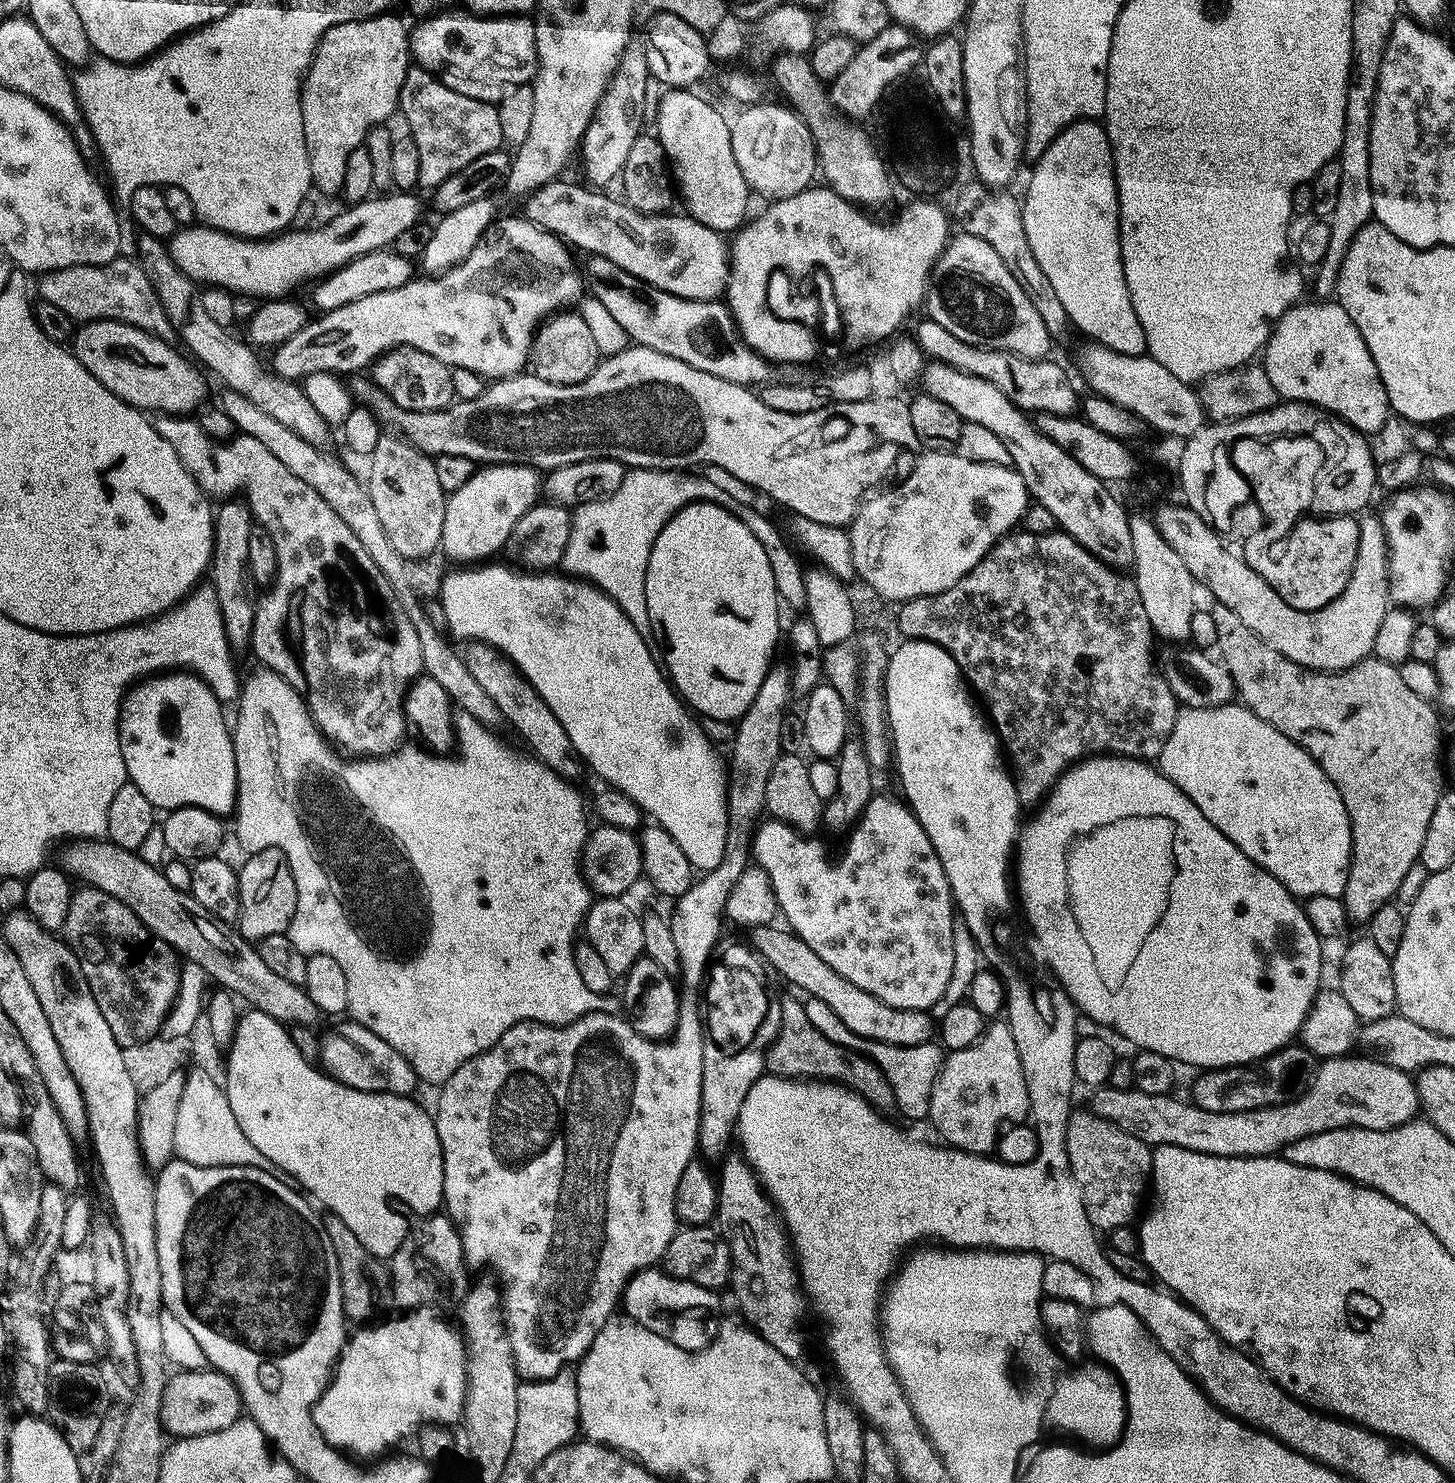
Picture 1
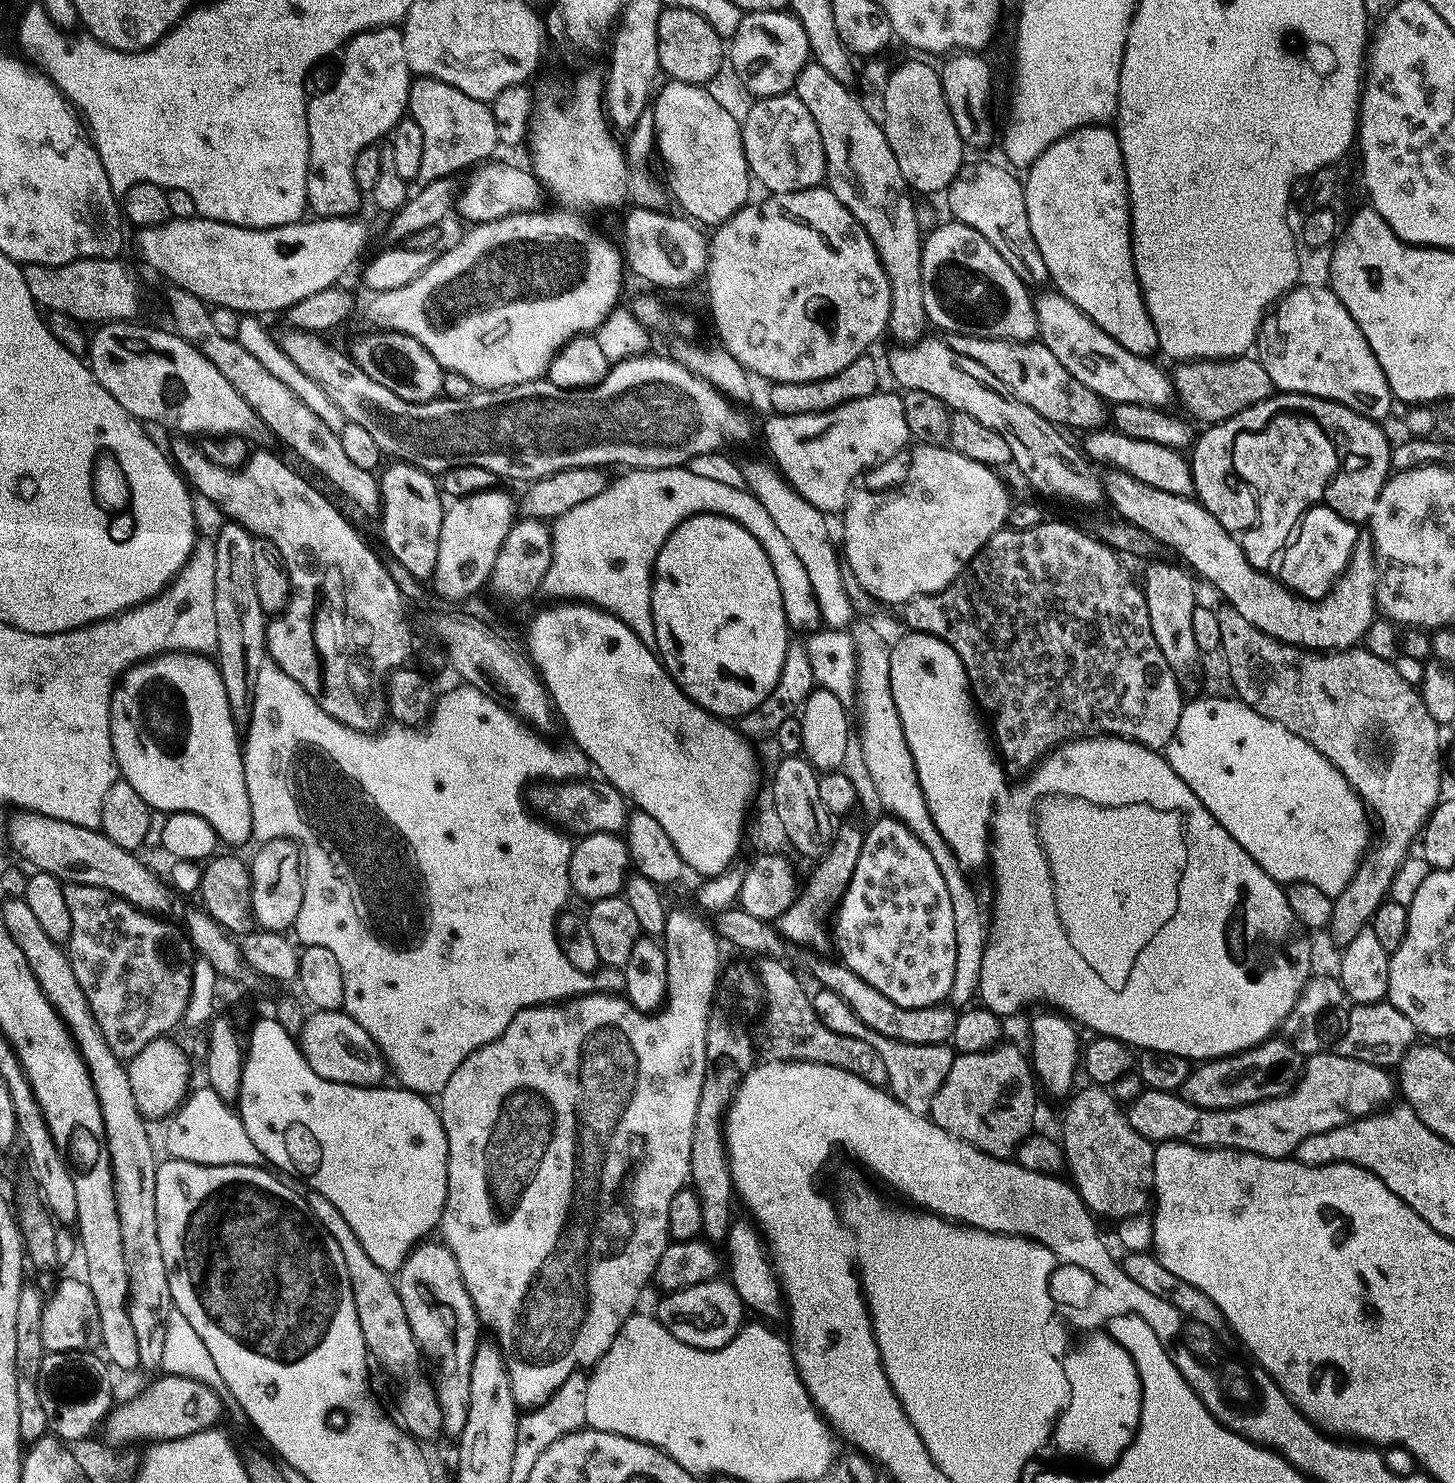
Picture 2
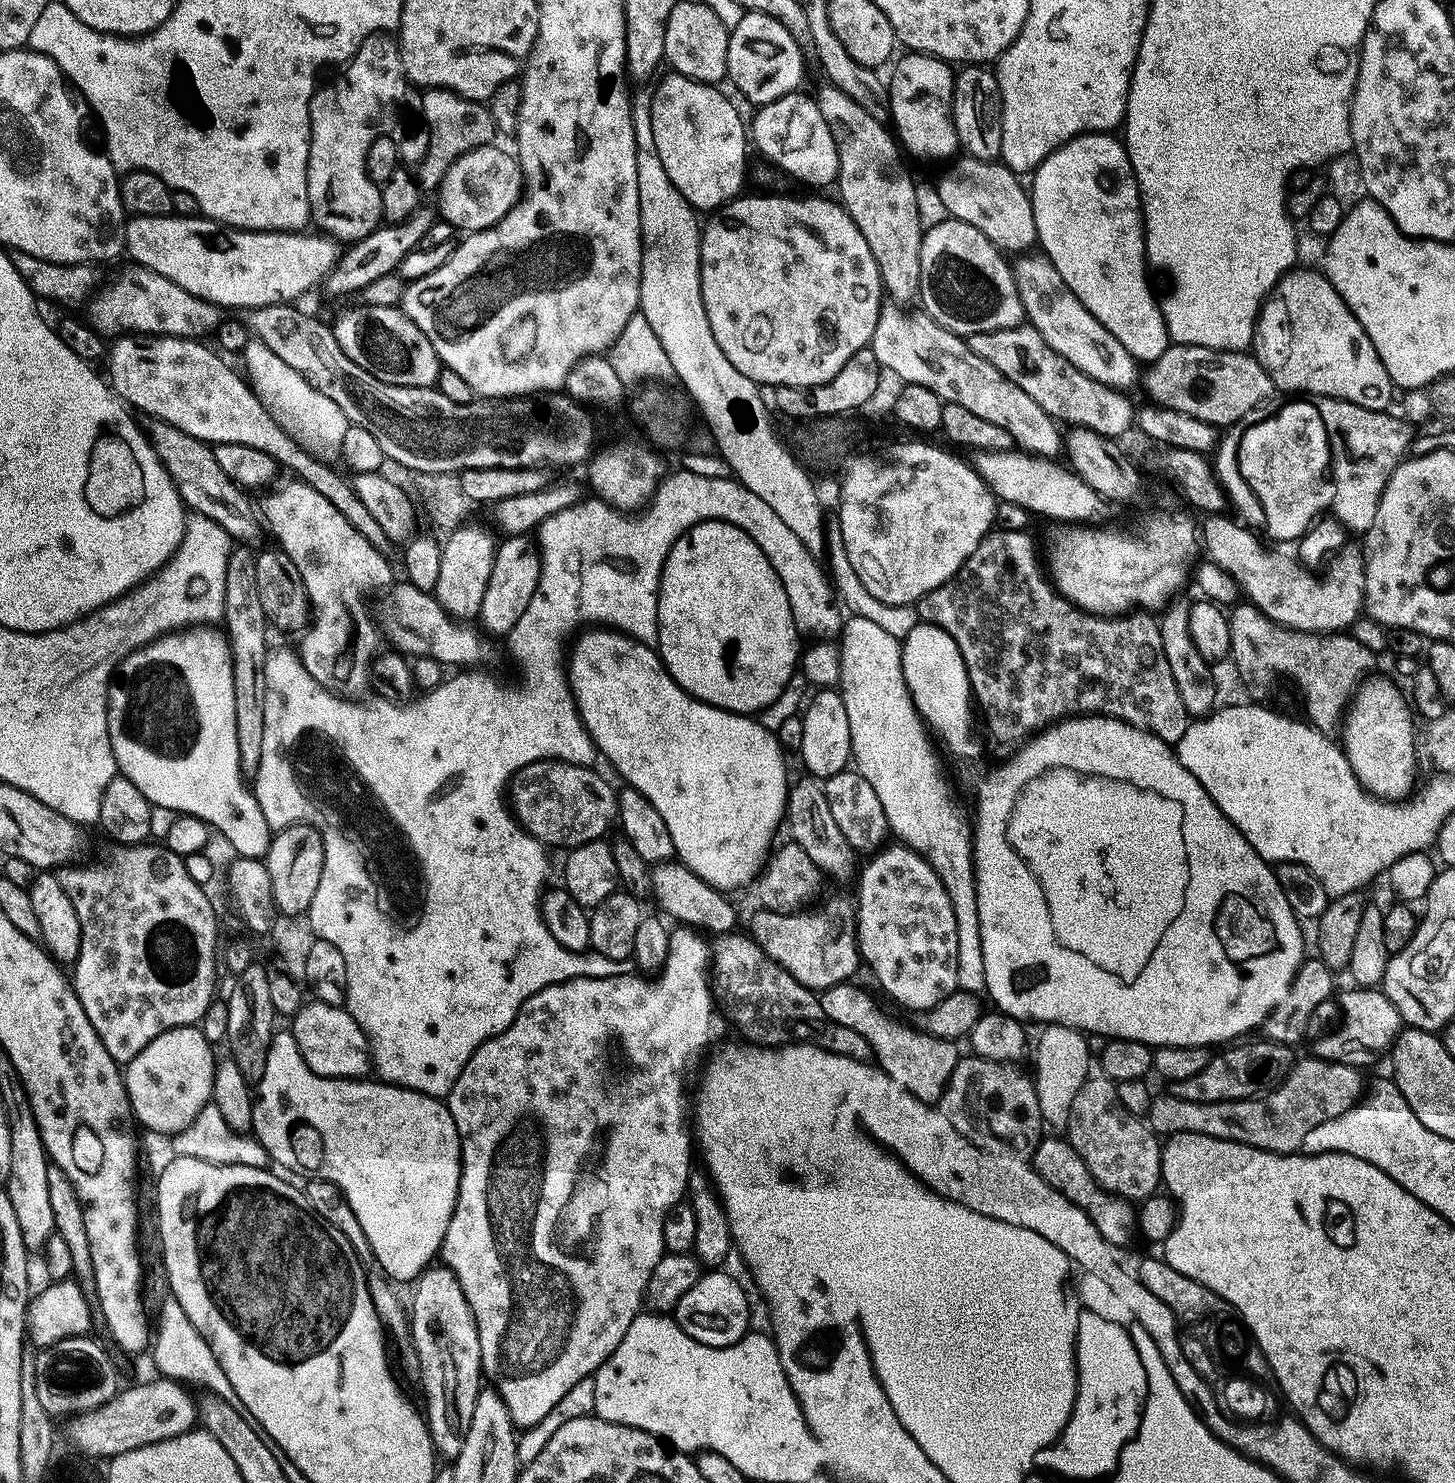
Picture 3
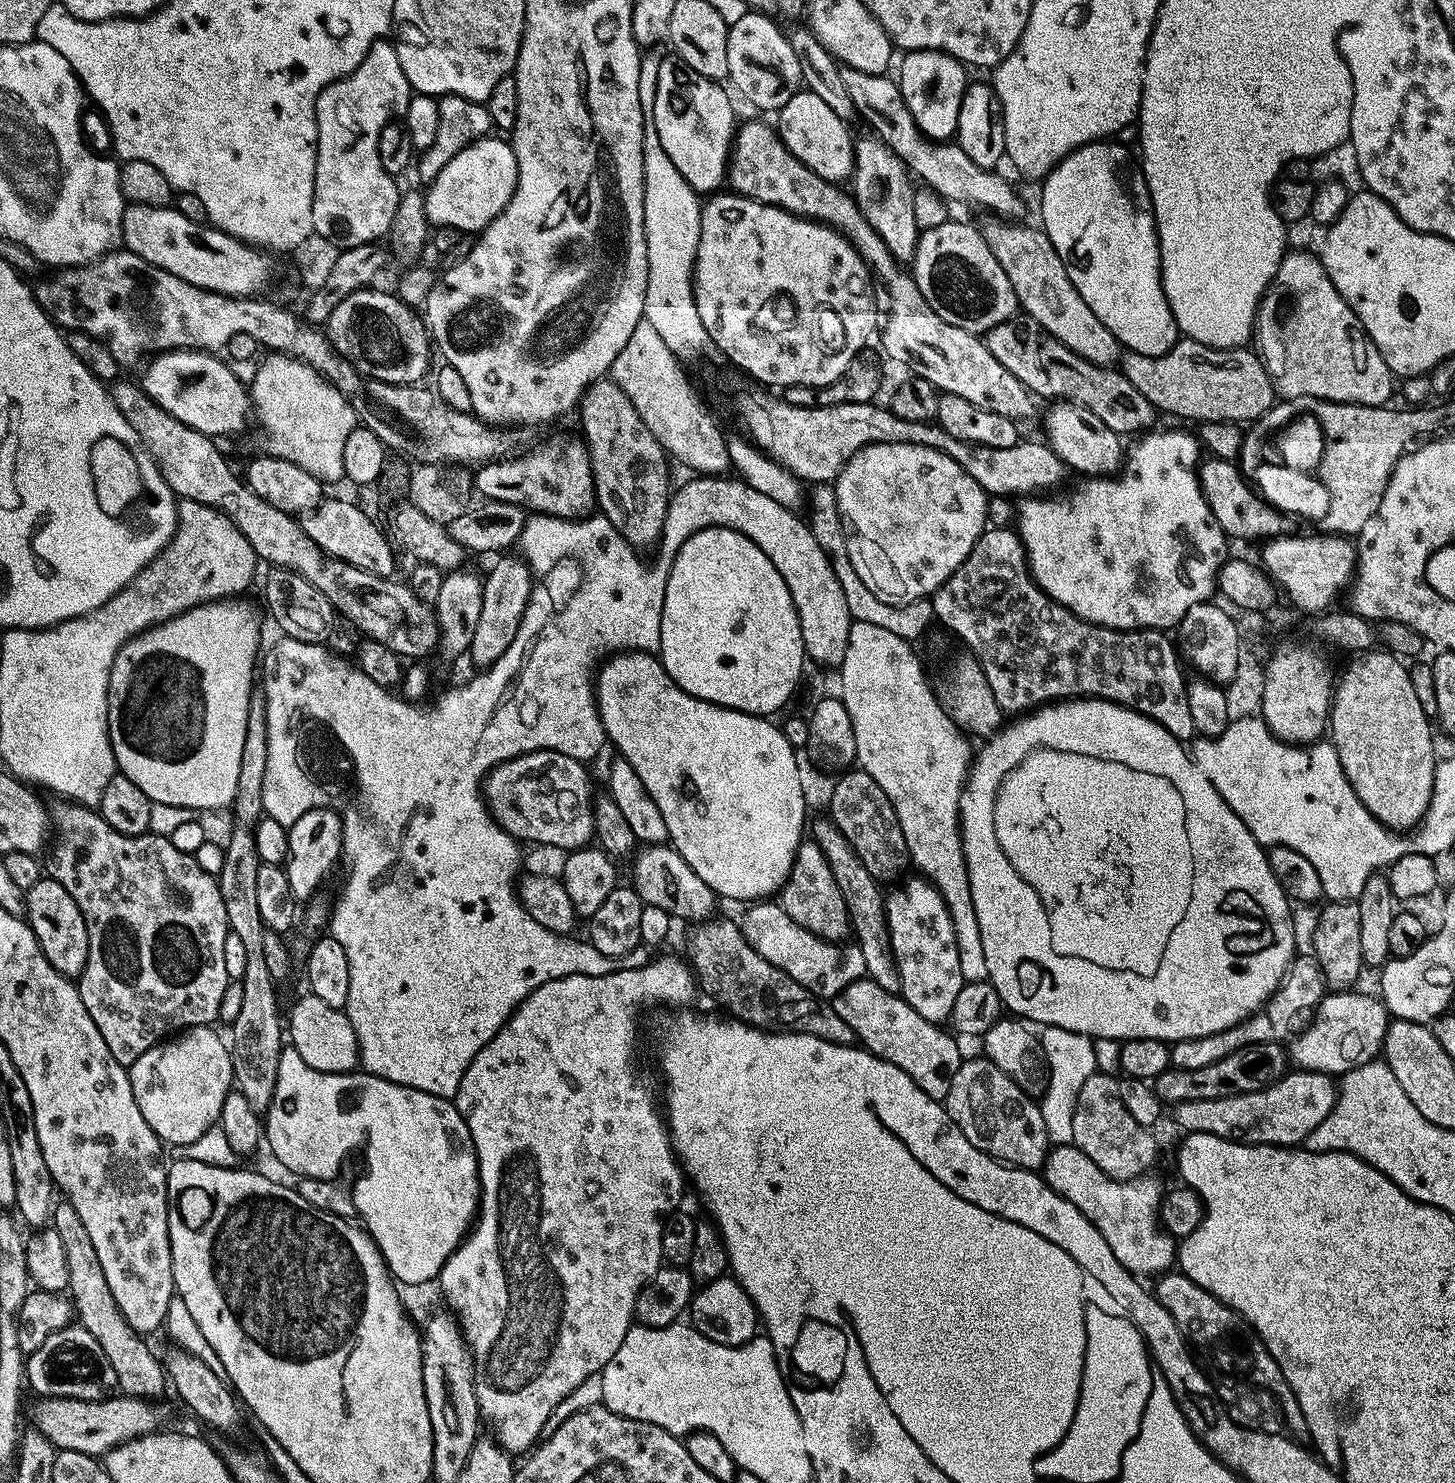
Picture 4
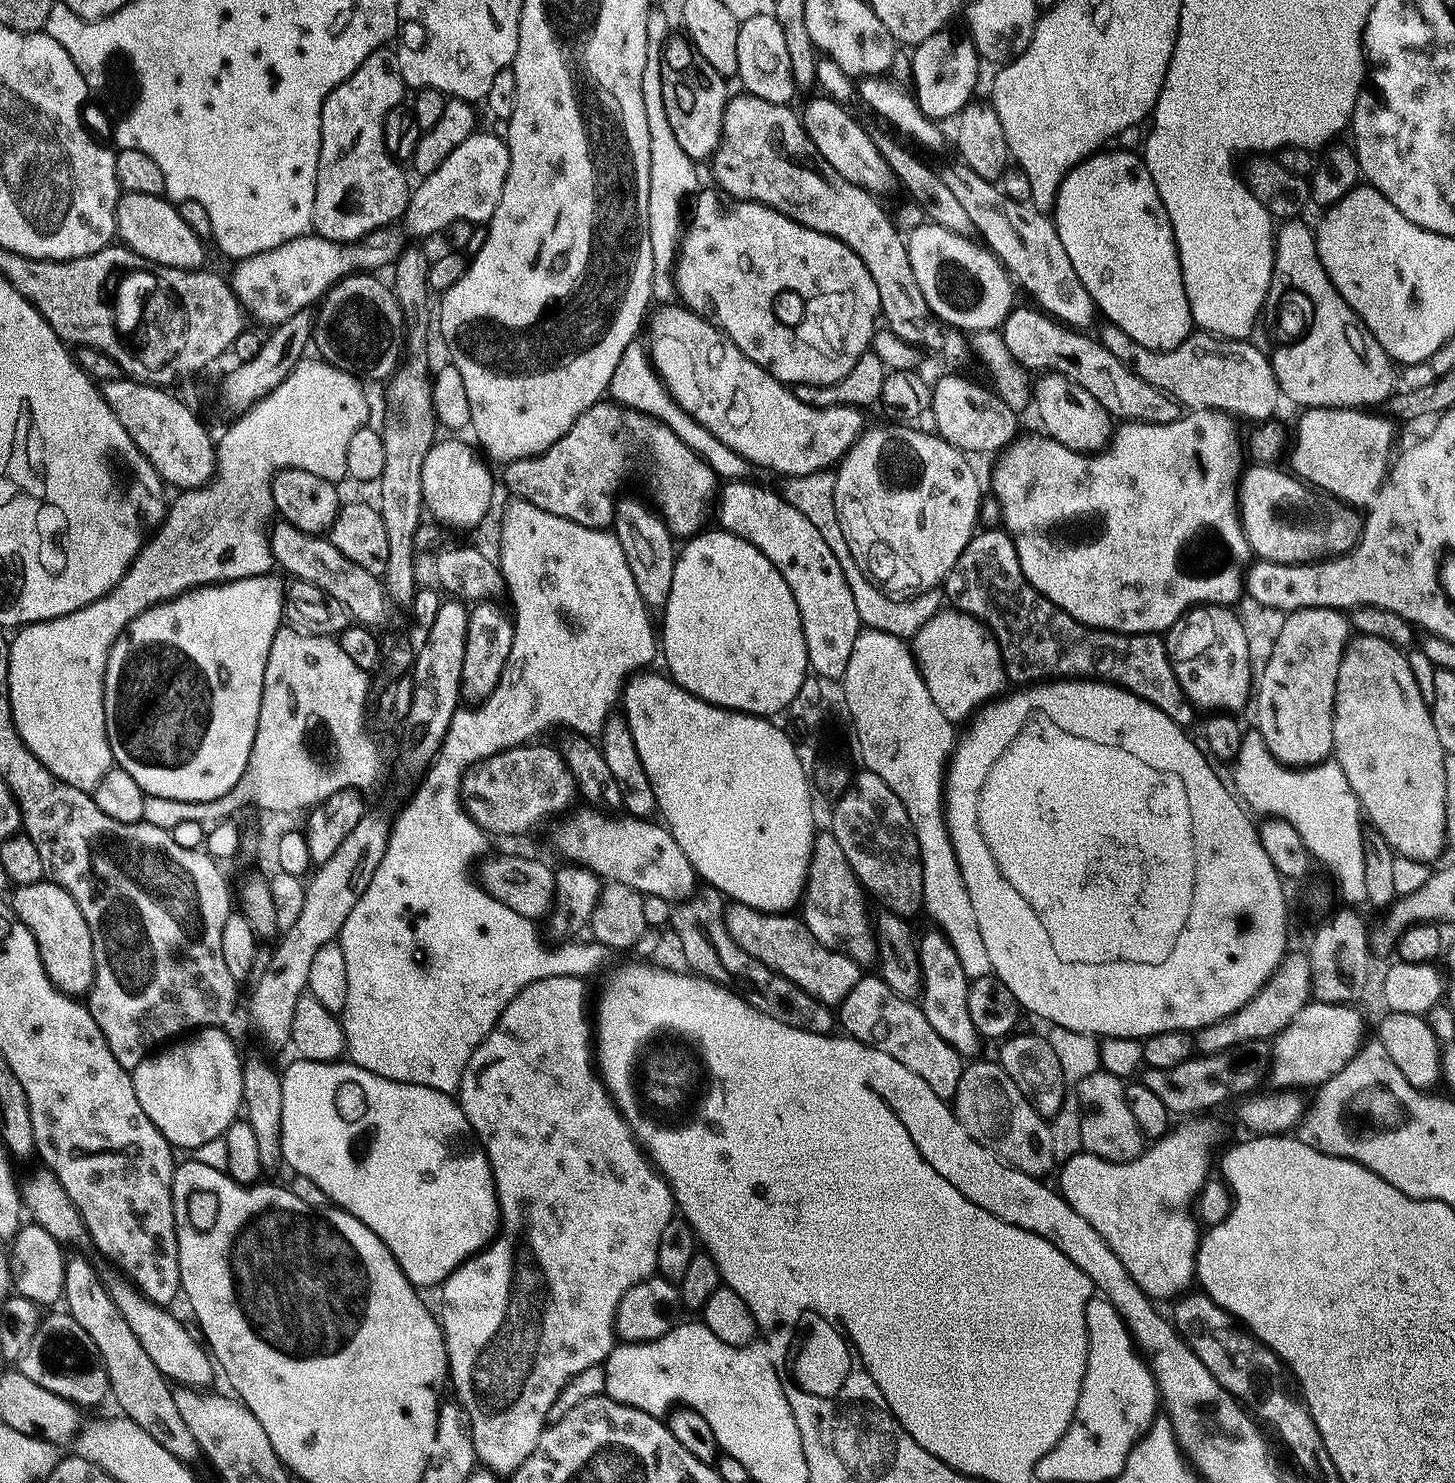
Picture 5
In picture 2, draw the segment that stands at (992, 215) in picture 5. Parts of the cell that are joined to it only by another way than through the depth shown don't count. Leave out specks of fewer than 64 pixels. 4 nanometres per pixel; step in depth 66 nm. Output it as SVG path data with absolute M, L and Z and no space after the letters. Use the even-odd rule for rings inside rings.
M1059 294L1035 297L1036 317L1040 323L1039 339L1062 362L1082 386L1088 387L1109 405L1133 404L1134 406L1168 410L1177 403L1176 385L1155 363L1155 359L1130 354L1126 346L1114 342L1106 330L1102 330L1074 302Z

